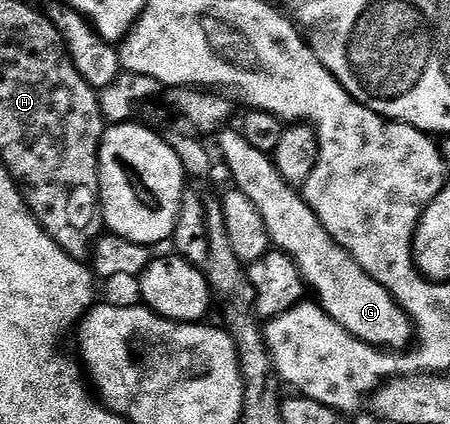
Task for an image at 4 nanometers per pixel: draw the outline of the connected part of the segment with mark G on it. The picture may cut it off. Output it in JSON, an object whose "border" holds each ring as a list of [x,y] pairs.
{"border":[[[224,130],[218,139],[219,151],[235,182],[232,184],[245,193],[253,205],[257,205],[257,213],[261,213],[261,221],[265,221],[272,244],[297,265],[304,284],[315,290],[314,298],[324,313],[333,317],[345,333],[365,341],[371,347],[406,352],[415,339],[415,325],[405,309],[401,309],[397,300],[380,283],[373,281],[373,277],[361,269],[359,261],[329,235],[302,194],[283,180],[275,168],[274,158],[261,153],[261,149],[253,149],[253,145],[245,141],[242,130],[231,130]]]}

